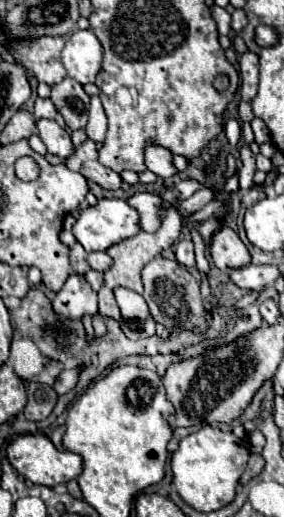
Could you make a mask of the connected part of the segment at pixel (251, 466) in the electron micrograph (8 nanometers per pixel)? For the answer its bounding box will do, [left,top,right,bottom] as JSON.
[241,455,265,485]

